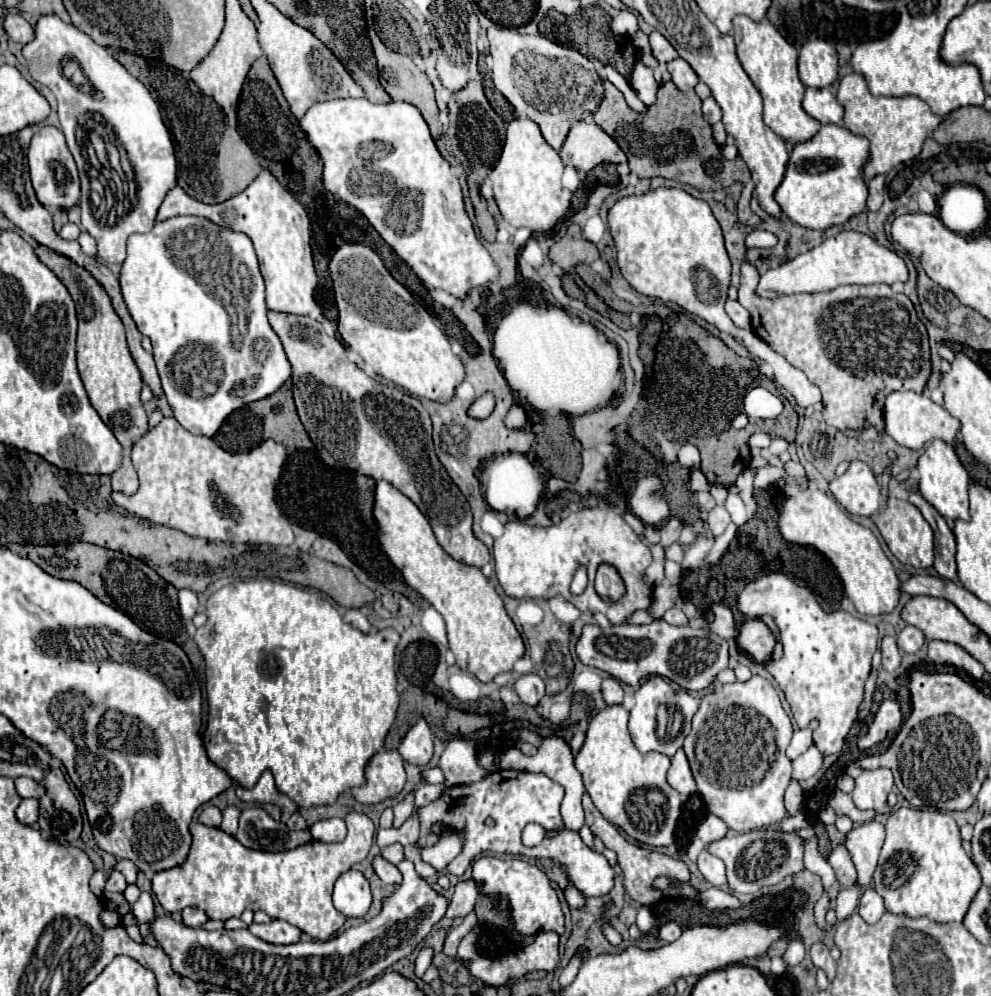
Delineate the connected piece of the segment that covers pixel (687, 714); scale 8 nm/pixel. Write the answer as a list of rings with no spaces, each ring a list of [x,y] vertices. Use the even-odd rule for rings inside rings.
[[[655,675],[649,677],[649,680],[635,692],[635,706],[631,708],[631,718],[629,718],[629,734],[631,734],[637,750],[639,752],[651,752],[651,750],[655,750],[655,752],[661,752],[661,754],[673,758],[675,752],[683,746],[683,740],[689,734],[689,730],[691,730],[691,718],[697,712],[697,708],[699,708],[699,700],[695,696],[691,696],[687,690],[673,690],[668,680],[661,676]],[[659,704],[677,704],[679,710],[683,712],[683,730],[677,734],[677,738],[667,740],[667,742],[657,738],[655,712],[657,712]]]

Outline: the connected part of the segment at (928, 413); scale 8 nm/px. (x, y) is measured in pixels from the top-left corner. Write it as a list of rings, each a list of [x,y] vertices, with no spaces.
[[[893,392],[885,404],[885,416],[887,416],[887,436],[891,436],[897,444],[917,452],[931,440],[943,440],[951,444],[961,430],[961,422],[953,418],[943,406],[931,402],[925,394],[915,392]]]

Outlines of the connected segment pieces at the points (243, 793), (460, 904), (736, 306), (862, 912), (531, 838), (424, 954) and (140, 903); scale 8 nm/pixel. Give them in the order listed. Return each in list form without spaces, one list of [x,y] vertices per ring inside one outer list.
[[[271,770],[263,772],[263,776],[259,778],[259,782],[257,782],[255,788],[249,788],[249,790],[237,788],[237,796],[241,800],[245,800],[245,802],[271,802],[271,804],[277,804],[283,810],[287,808],[287,818],[299,810],[293,800],[289,800],[285,794],[277,792]]]
[[[460,880],[454,888],[445,916],[450,919],[464,918],[474,911],[478,892],[473,880]]]
[[[729,300],[727,306],[725,306],[725,310],[727,310],[729,318],[731,318],[739,328],[743,328],[743,330],[751,330],[751,316],[749,316],[749,312],[747,312],[739,302]]]
[[[867,888],[867,890],[861,894],[857,912],[859,912],[859,916],[861,916],[867,924],[875,924],[875,922],[885,914],[883,898],[881,898],[873,888]]]
[[[535,823],[528,824],[522,832],[522,843],[528,847],[537,846],[545,836],[555,836],[555,832],[547,832]]]
[[[431,946],[421,948],[421,952],[419,952],[419,956],[417,956],[417,962],[415,962],[415,974],[417,974],[419,978],[425,974],[425,970],[427,970],[429,964],[431,964],[431,960],[433,960],[433,948],[431,948]]]
[[[141,892],[139,900],[133,904],[133,914],[137,920],[141,920],[141,934],[143,936],[149,936],[149,928],[147,928],[147,922],[155,918],[155,906],[153,906],[153,900],[151,900],[151,894],[147,892]]]

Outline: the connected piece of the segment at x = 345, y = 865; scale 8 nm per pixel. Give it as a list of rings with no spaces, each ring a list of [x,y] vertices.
[[[353,812],[345,818],[345,822],[347,822],[349,832],[343,842],[325,844],[325,842],[313,840],[313,842],[303,844],[295,850],[285,850],[285,852],[273,854],[273,852],[245,848],[239,840],[225,834],[223,830],[203,826],[201,822],[195,820],[191,824],[193,846],[191,846],[189,858],[185,860],[183,866],[155,874],[153,876],[153,892],[167,912],[181,912],[187,906],[197,906],[197,908],[203,908],[211,920],[227,920],[231,916],[239,918],[245,908],[249,908],[253,912],[263,910],[271,918],[279,918],[279,920],[285,920],[285,922],[301,928],[305,934],[313,936],[315,940],[329,940],[329,936],[333,936],[345,924],[345,916],[339,910],[335,910],[333,900],[331,900],[333,884],[337,882],[339,874],[351,870],[353,864],[365,860],[365,856],[371,850],[373,836],[375,836],[375,826],[365,814]]]

